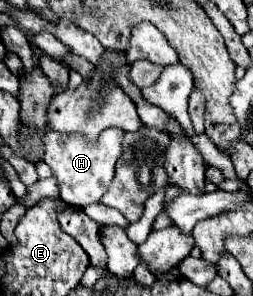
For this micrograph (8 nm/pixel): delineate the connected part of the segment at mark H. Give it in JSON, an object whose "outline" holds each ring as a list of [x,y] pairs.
{"outline":[[[109,127],[99,135],[97,143],[90,142],[83,135],[53,133],[43,137],[45,143],[45,157],[43,161],[51,167],[53,177],[59,185],[59,197],[73,205],[73,207],[87,207],[91,203],[97,203],[103,193],[109,189],[109,183],[113,179],[113,169],[117,159],[123,155],[123,135],[125,131],[119,127]]]}

